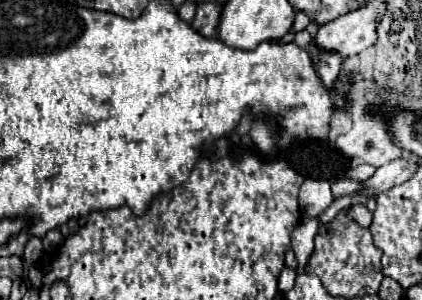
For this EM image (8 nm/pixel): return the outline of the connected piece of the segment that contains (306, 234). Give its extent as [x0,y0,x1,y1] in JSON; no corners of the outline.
[291,217,319,271]

